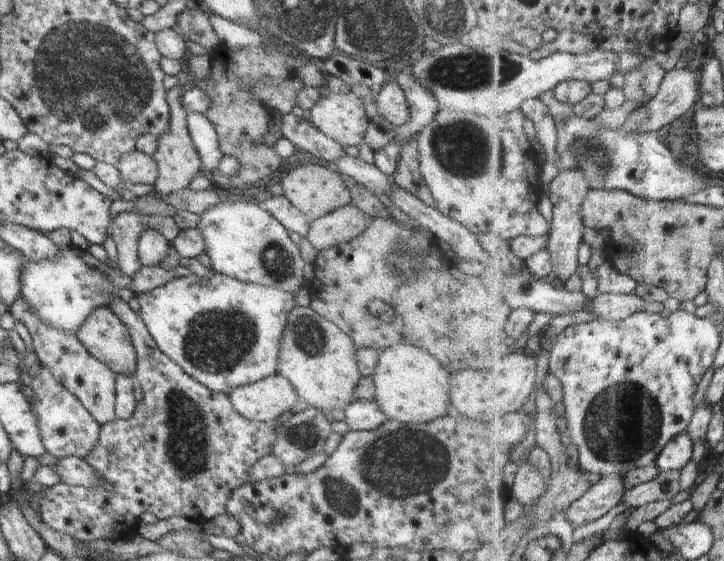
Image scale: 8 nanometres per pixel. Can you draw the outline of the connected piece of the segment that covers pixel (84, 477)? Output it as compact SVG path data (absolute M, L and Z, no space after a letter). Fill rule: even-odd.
M74 456L58 458L56 465L52 466L60 483L65 485L84 486L84 488L96 488L100 484L100 474L86 462Z

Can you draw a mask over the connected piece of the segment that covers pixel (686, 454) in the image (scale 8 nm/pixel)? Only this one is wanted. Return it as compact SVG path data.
M682 432L664 448L655 469L665 472L682 471L692 462L692 456L694 456L694 440L688 432Z

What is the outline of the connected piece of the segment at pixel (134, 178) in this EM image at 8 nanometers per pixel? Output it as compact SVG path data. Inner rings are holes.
M137 149L129 154L124 154L115 168L123 182L154 185L158 178L156 162L152 160L152 157L146 156Z

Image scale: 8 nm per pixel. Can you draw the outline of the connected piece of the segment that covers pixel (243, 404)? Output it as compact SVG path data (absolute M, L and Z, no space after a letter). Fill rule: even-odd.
M278 373L254 384L238 386L227 398L242 418L260 423L271 423L284 412L291 412L299 400L292 384Z

